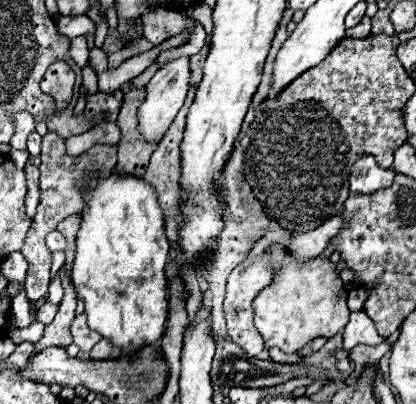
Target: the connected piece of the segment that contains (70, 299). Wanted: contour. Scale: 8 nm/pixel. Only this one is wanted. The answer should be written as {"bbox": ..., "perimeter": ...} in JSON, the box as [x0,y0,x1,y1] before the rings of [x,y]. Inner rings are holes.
{"bbox":[34,268,76,352],"perimeter":[[[60,268],[58,274],[60,274],[60,280],[62,280],[64,298],[60,302],[56,318],[46,326],[44,338],[36,344],[34,352],[38,352],[40,348],[46,348],[46,346],[62,346],[62,348],[66,348],[68,344],[72,344],[70,326],[72,326],[74,310],[76,310],[76,292],[74,292],[74,286],[72,286],[72,278],[66,274],[66,270]]]}

